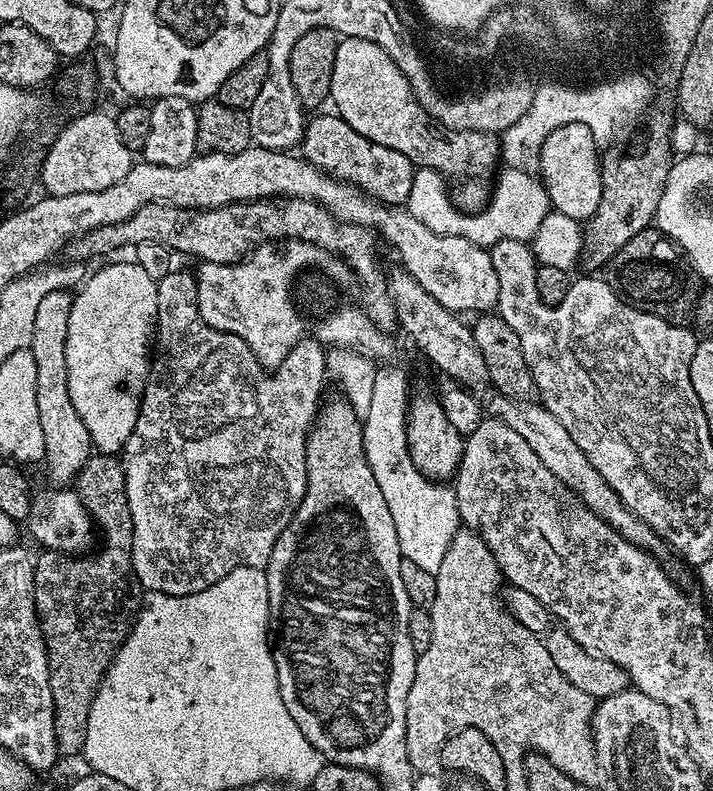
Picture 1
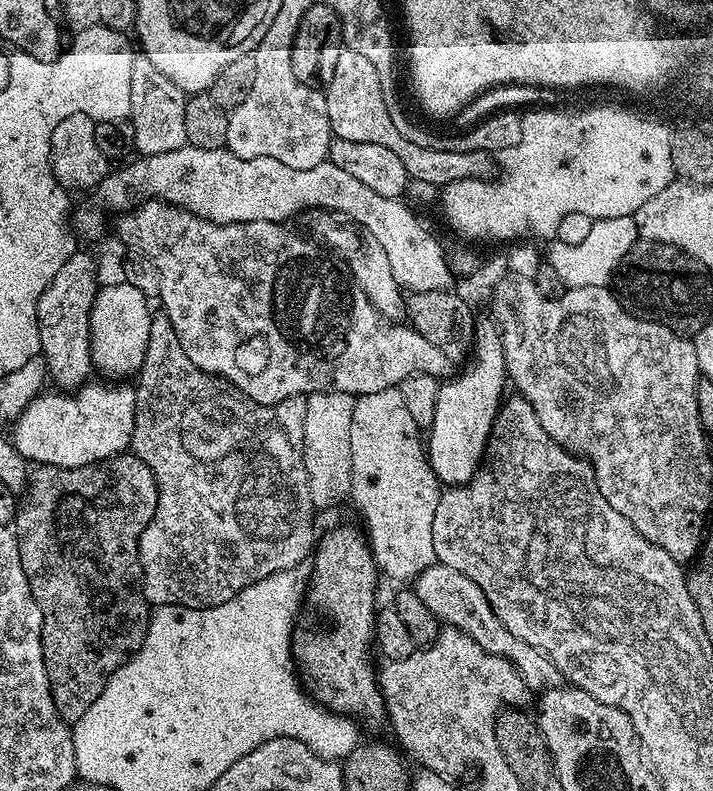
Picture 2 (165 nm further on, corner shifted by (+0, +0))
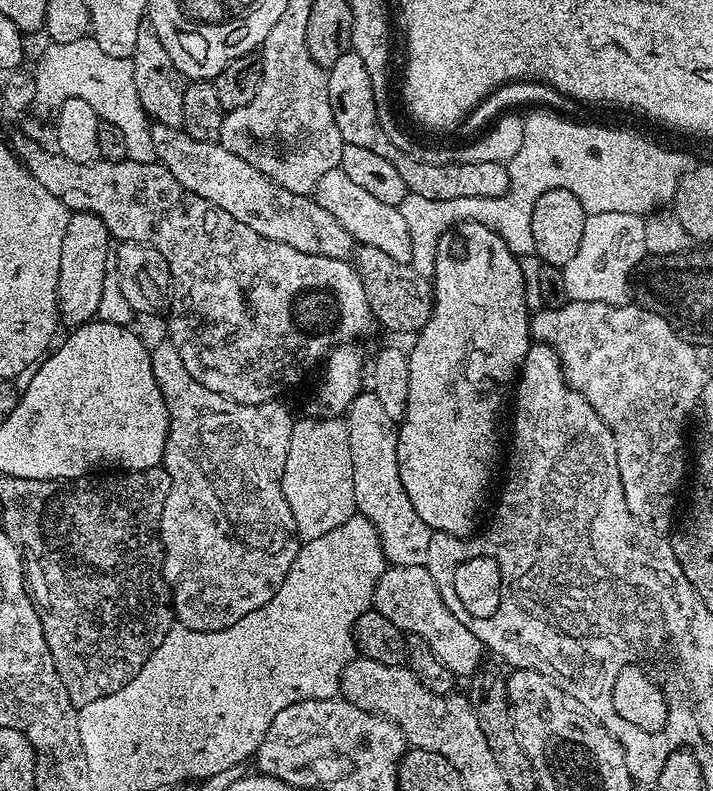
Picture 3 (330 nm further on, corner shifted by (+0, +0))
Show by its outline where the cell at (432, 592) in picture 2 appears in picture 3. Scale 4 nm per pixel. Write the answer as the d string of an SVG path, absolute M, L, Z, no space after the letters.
M393 564L385 567L382 578L376 584L374 608L382 614L382 618L390 618L390 622L394 622L398 630L426 641L430 650L434 650L438 662L442 662L442 666L446 666L446 670L450 670L453 677L471 677L481 667L480 659L486 656L484 644L474 638L474 634L470 634L470 630L462 626L458 618L454 618L425 565Z

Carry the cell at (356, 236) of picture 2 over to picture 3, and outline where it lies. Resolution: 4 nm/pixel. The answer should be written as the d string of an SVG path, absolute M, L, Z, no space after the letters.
M153 123L150 129L155 159L163 164L166 170L170 170L170 174L174 174L174 178L182 182L186 190L198 194L198 198L206 198L206 202L218 206L218 210L226 210L230 218L238 218L238 222L250 226L254 234L262 234L262 238L270 238L274 242L294 246L294 250L302 250L306 254L333 256L335 260L353 259L352 235L348 233L346 226L342 226L342 222L338 222L338 218L334 218L334 214L330 214L330 210L322 210L322 206L318 206L318 202L311 195L294 194L286 190L286 186L278 186L269 176L263 176L254 166L250 166L246 158L238 158L238 154L230 154L230 150L226 150L215 140L195 140L180 128L170 128L165 124Z

